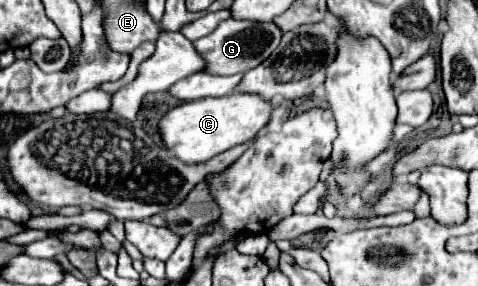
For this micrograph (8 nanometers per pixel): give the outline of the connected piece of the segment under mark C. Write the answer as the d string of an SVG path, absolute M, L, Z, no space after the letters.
M233 92L219 98L201 98L183 102L165 112L165 116L159 120L157 132L161 136L163 148L169 150L175 158L185 164L199 164L237 144L253 140L265 130L271 118L271 110L273 106L255 94Z

